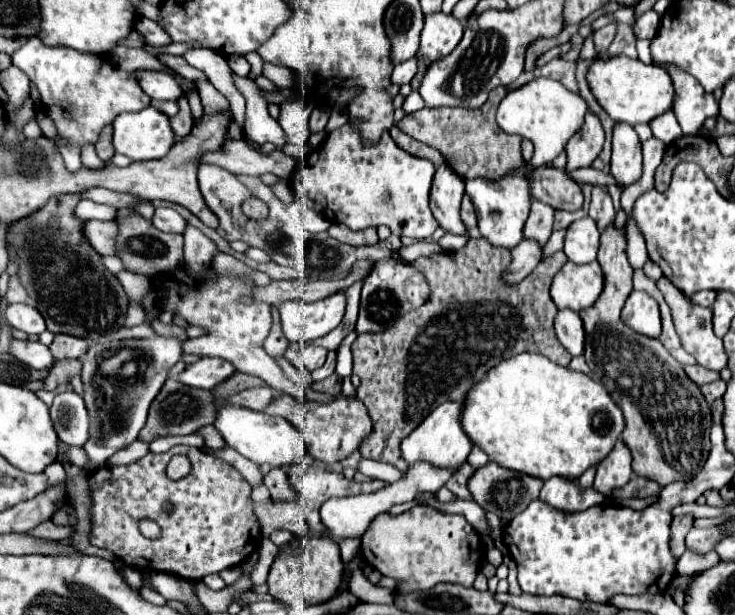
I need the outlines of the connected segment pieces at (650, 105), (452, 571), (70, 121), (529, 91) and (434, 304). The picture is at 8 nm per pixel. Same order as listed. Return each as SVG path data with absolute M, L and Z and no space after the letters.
M625 55L609 57L607 61L597 57L587 69L587 85L615 123L649 123L659 113L665 113L673 107L673 85L669 75L657 65L645 65L639 59Z
M417 505L401 515L379 515L361 539L363 559L385 577L397 579L397 593L433 589L437 583L459 583L473 587L485 559L483 547L471 547L481 537L463 515L441 513L429 505Z
M29 37L23 47L11 55L11 59L13 65L25 71L31 83L37 85L43 107L49 109L59 135L69 143L59 145L59 153L69 171L77 171L81 167L81 147L85 143L95 143L101 129L113 123L119 113L141 111L151 103L135 77L113 67L105 55L79 53L69 47L47 47L37 37Z
M539 77L523 85L521 89L511 91L499 105L497 123L505 133L521 135L529 139L535 147L533 159L517 175L525 175L529 165L547 165L557 155L561 155L567 141L583 125L585 113L587 113L587 103L577 93L567 91L559 81L553 81L553 79Z
M469 239L467 247L455 253L429 255L413 261L413 267L421 271L429 283L429 301L425 301L419 309L405 313L391 329L383 333L361 333L357 335L351 351L353 351L353 373L361 377L361 385L357 387L357 399L367 407L369 417L373 419L373 431L361 441L359 453L367 459L389 463L399 471L407 471L407 461L403 461L399 453L399 445L431 409L445 401L459 401L469 393L469 389L483 379L483 375L499 365L501 361L519 355L519 353L539 353L547 359L555 361L561 367L569 367L571 355L559 345L559 339L553 331L555 319L555 303L551 301L549 287L555 273L567 261L563 251L551 255L543 263L539 263L533 273L523 279L519 285L507 287L501 281L501 273L511 261L509 249L497 249L487 239Z

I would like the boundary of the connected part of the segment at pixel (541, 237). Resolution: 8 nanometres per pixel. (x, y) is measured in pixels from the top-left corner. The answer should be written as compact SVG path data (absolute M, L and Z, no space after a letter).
M533 201L531 205L531 213L527 219L527 225L523 229L523 237L537 241L541 247L547 243L549 235L551 235L551 227L553 227L553 213L555 209L551 209L549 205L543 205L539 201Z

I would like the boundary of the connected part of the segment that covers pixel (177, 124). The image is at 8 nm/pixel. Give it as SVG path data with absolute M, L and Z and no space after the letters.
M181 95L181 97L177 99L177 103L179 103L181 111L179 111L179 115L177 115L177 117L173 117L173 119L171 119L171 127L175 129L177 137L179 137L179 139L183 139L183 137L187 137L187 133L191 133L193 119L191 119L191 109L189 109L189 101L187 101L187 97L185 97L185 95Z

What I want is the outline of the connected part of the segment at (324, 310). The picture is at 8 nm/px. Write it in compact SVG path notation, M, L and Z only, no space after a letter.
M335 293L333 297L305 303L305 301L285 301L279 305L281 327L289 343L307 345L313 339L319 339L333 331L345 313L345 297L343 293Z

